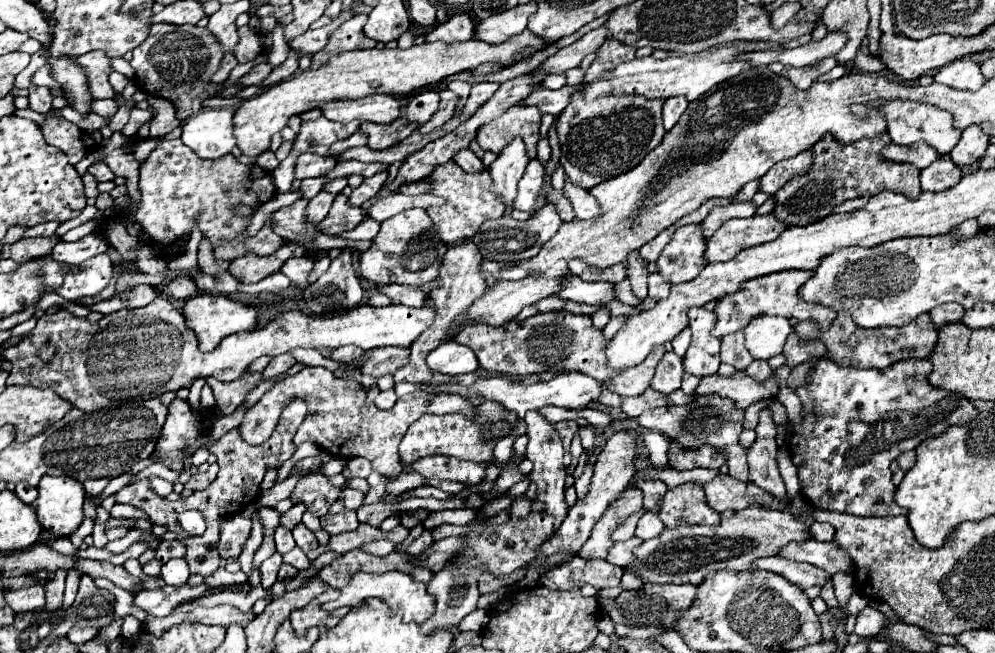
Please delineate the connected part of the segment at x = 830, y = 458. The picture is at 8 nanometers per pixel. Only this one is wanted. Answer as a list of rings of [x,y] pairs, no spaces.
[[[808,358],[814,362],[810,384],[794,390],[802,400],[804,420],[792,428],[788,452],[798,468],[800,494],[816,508],[846,512],[854,516],[898,516],[908,514],[894,502],[890,464],[902,452],[916,450],[916,446],[932,436],[938,436],[948,426],[968,424],[978,416],[978,410],[968,398],[956,392],[934,388],[928,382],[932,364],[928,360],[900,360],[886,370],[838,366],[828,358]]]

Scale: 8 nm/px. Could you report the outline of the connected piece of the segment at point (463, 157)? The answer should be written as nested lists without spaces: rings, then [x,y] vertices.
[[[470,148],[460,150],[460,152],[456,154],[454,162],[456,162],[464,172],[482,172],[482,168],[486,168],[486,166],[482,164],[482,160],[480,160]]]

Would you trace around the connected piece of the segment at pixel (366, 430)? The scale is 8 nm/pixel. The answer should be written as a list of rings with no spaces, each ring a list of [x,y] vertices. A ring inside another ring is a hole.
[[[306,366],[296,376],[290,376],[274,384],[274,388],[268,390],[260,398],[260,402],[246,412],[240,424],[242,438],[248,444],[262,444],[266,438],[270,438],[270,432],[278,424],[280,410],[286,406],[290,398],[302,398],[308,406],[306,418],[293,438],[296,446],[302,442],[314,442],[322,452],[328,452],[330,456],[340,456],[340,458],[364,456],[372,462],[372,468],[386,478],[394,478],[404,470],[404,464],[400,462],[400,456],[398,456],[398,444],[414,420],[418,420],[424,414],[456,414],[458,412],[458,414],[464,414],[466,418],[476,416],[476,408],[462,396],[432,394],[424,390],[416,390],[412,394],[398,398],[398,402],[390,410],[380,410],[374,402],[366,398],[366,390],[362,388],[360,382],[338,380],[326,368]]]

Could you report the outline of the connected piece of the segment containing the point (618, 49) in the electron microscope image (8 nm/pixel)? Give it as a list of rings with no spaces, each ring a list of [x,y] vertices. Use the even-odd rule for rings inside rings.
[[[606,40],[597,50],[596,58],[586,70],[586,81],[592,81],[593,77],[598,77],[612,70],[614,66],[626,61],[634,60],[636,57],[636,48],[630,48],[622,42]]]

